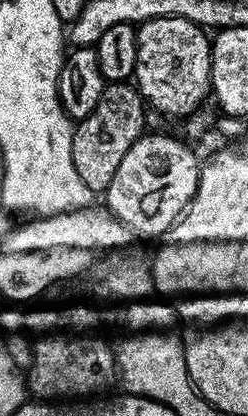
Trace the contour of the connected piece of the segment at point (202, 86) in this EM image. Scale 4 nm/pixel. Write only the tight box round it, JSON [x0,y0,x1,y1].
[133,17,211,117]

